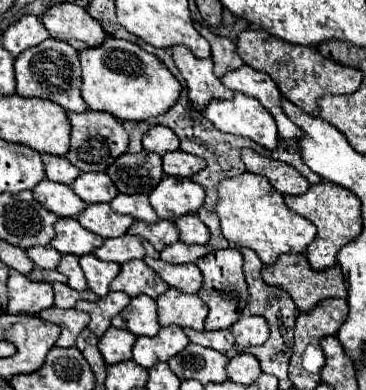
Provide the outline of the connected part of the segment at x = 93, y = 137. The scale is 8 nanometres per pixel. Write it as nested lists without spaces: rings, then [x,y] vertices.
[[[87,110],[83,114],[69,112],[71,122],[71,148],[67,152],[67,160],[77,166],[81,172],[107,172],[107,168],[127,150],[129,138],[123,124],[111,116],[109,112],[95,112]]]

